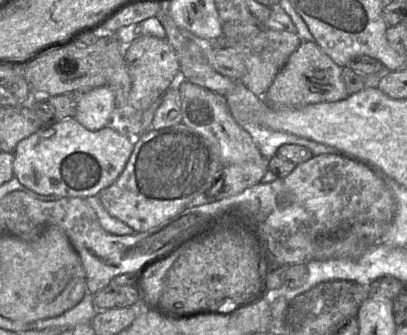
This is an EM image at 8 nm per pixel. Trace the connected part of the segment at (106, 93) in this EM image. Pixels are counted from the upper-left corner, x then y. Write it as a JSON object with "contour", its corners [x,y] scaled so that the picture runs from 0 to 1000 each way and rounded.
{"contour":[[[256,254],[197,290],[182,352],[211,385],[238,391],[265,376],[270,343],[283,319],[280,272]]]}

